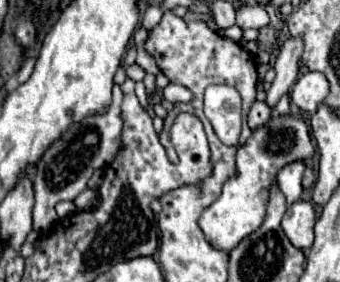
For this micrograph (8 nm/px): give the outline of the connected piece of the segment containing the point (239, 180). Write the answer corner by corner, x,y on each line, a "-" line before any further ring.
274,115
264,127
256,129
248,143
244,147
238,147
236,165
238,175
228,179
224,183
222,195
200,215
198,225
206,237
206,241
224,251
230,253
244,237
248,237
252,231
256,231
266,215
266,201
272,181
276,179
276,173
292,163
292,161
306,161
314,155
314,147
308,135
306,123
296,115

